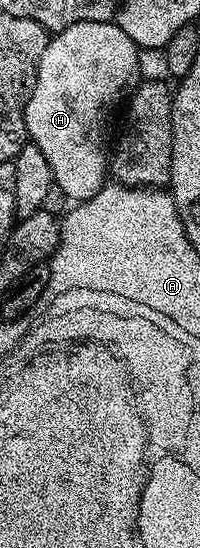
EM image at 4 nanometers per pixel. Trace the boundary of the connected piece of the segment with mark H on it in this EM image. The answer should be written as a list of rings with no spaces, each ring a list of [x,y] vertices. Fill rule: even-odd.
[[[74,23],[65,30],[52,34],[47,40],[47,48],[41,53],[33,93],[25,105],[25,125],[27,138],[45,153],[49,161],[54,186],[67,194],[68,200],[82,201],[98,193],[109,179],[109,147],[103,144],[103,130],[107,118],[115,107],[115,102],[132,86],[131,78],[138,76],[137,53],[139,48],[116,23]]]

